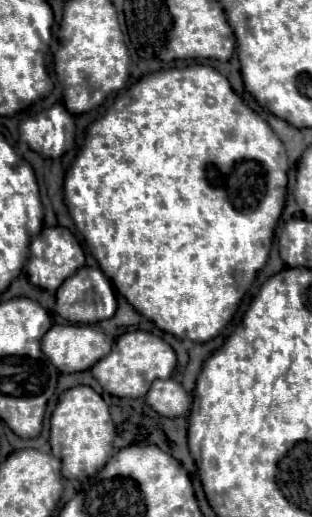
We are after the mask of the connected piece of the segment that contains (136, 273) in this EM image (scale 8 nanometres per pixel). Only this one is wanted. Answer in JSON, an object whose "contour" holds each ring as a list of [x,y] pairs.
{"contour":[[[194,64],[186,68],[170,68],[146,74],[128,90],[117,95],[116,102],[110,106],[110,110],[100,120],[90,124],[84,146],[74,166],[66,174],[64,200],[72,220],[84,234],[88,246],[94,250],[102,250],[102,256],[98,258],[102,272],[142,316],[152,320],[160,330],[174,334],[180,340],[208,342],[214,336],[218,336],[218,332],[232,320],[238,302],[242,300],[260,268],[268,260],[274,226],[282,214],[286,200],[286,170],[286,150],[268,126],[268,122],[264,122],[252,108],[244,104],[244,100],[232,90],[226,76],[222,76],[218,70],[210,66]]]}

